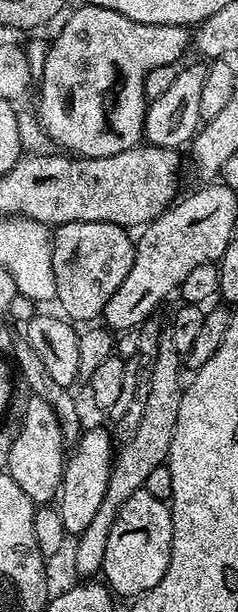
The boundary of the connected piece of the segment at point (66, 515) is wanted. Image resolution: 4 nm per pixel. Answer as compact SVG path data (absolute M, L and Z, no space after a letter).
M92 428L89 432L88 429L81 431L80 439L67 453L64 462L64 477L58 493L58 507L62 514L62 526L66 526L68 535L72 538L80 536L82 530L90 526L94 513L98 511L98 506L102 506L102 498L106 495L106 482L110 482L114 440L109 429L104 428Z

